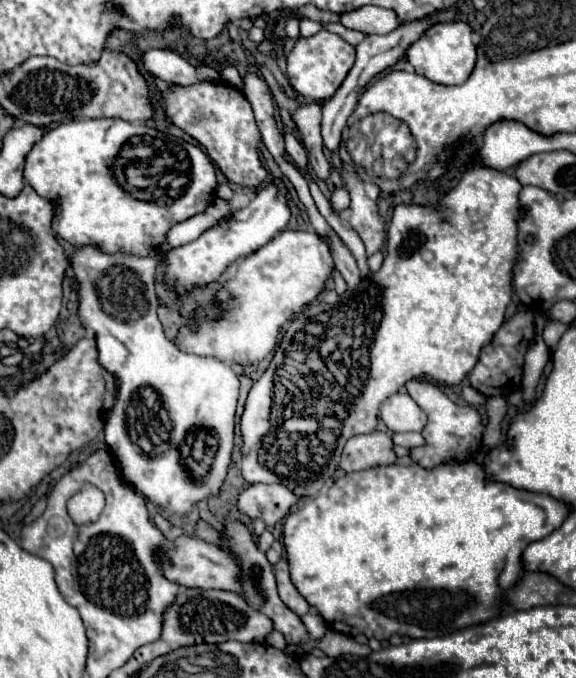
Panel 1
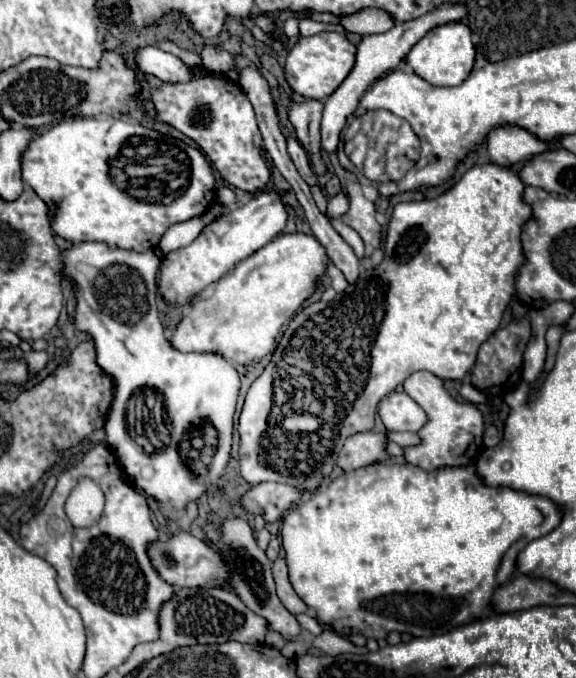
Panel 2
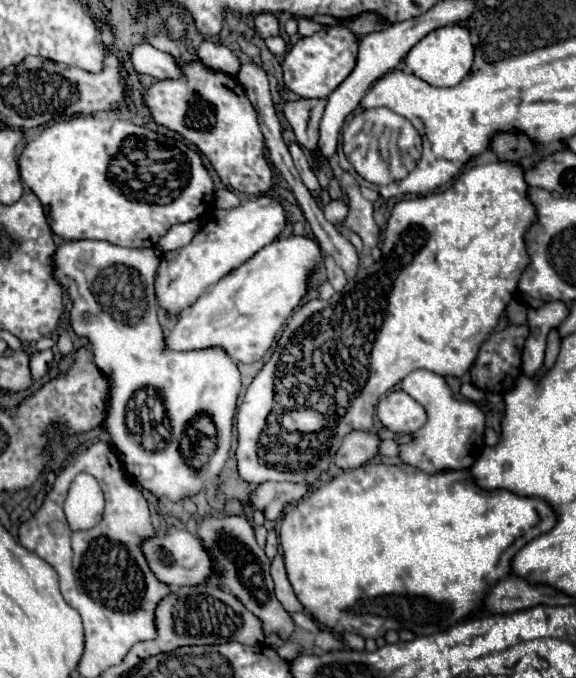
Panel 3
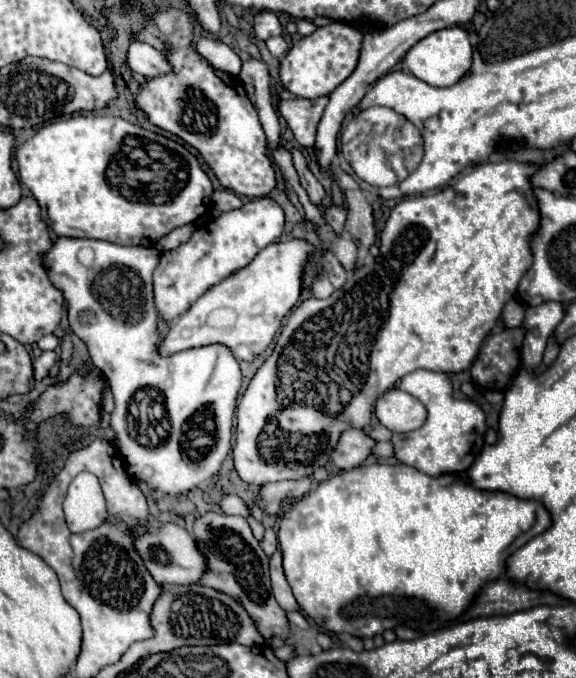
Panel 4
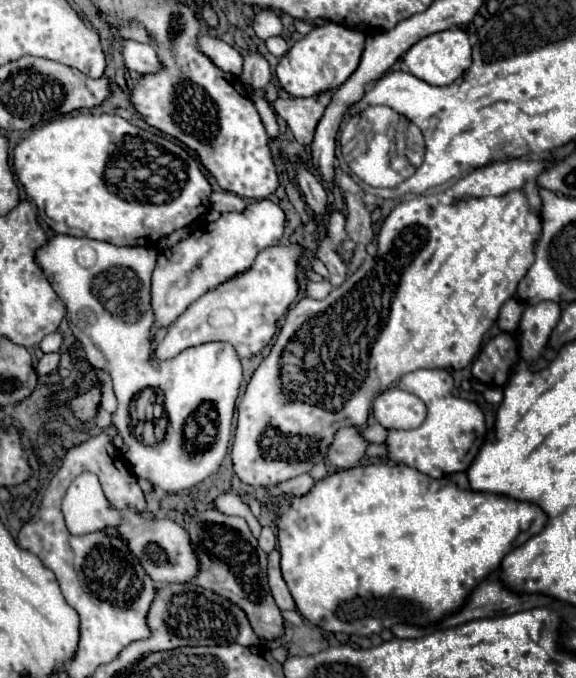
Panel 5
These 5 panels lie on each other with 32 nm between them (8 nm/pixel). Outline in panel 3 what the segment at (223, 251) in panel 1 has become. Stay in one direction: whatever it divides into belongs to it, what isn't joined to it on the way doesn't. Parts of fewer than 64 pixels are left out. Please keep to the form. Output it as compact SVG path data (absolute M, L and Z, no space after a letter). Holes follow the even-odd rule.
M270 194L254 196L246 204L220 212L214 220L206 222L204 228L194 236L194 240L178 248L176 252L166 252L162 256L158 274L156 274L156 296L158 304L164 306L170 314L178 314L196 302L196 298L210 286L216 284L230 270L238 268L260 248L276 240L286 224L286 212L278 198Z

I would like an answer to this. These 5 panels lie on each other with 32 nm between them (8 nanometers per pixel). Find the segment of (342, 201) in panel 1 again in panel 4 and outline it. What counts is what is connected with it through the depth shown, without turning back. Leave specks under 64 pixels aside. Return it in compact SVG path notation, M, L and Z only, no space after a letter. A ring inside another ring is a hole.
M330 204L324 210L324 218L328 220L328 224L334 228L334 232L344 232L344 220L346 220L346 208L338 206L338 204Z

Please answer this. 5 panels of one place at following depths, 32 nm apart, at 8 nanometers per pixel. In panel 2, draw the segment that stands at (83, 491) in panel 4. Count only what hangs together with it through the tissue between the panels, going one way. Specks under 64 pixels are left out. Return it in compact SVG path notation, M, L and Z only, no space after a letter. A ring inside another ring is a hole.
M82 478L66 500L66 514L74 528L86 528L100 520L104 510L102 490L88 478Z

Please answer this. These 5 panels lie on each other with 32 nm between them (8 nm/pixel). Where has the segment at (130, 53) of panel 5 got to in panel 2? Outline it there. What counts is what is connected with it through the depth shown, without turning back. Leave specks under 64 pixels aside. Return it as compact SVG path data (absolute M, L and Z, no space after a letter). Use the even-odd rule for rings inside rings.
M146 46L136 52L136 66L138 70L152 74L164 82L190 82L192 80L192 68L186 62L154 46Z

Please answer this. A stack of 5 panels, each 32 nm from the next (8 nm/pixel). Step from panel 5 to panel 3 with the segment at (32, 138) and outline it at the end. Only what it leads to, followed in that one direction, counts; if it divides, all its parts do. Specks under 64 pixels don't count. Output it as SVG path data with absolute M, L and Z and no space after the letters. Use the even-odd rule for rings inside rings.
M76 116L52 124L24 146L18 162L24 184L50 210L50 228L64 240L104 240L124 248L152 248L170 226L202 218L214 202L212 176L196 150L116 116ZM140 172L150 176L144 180Z

